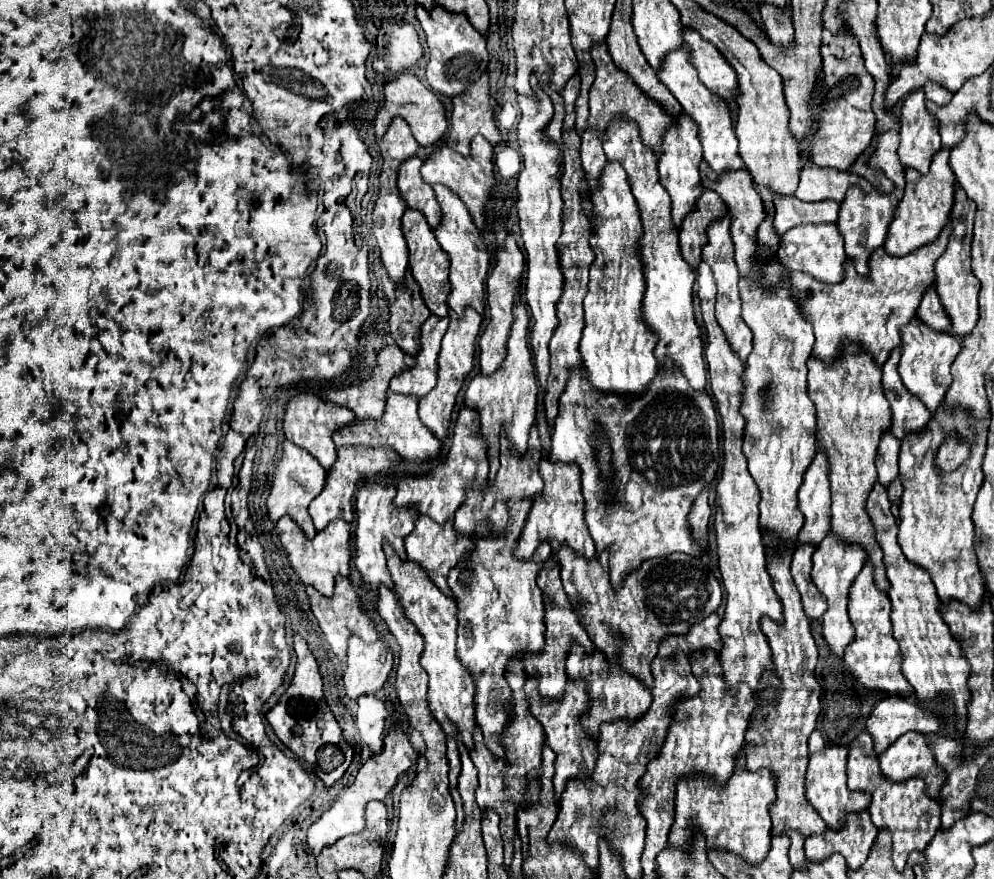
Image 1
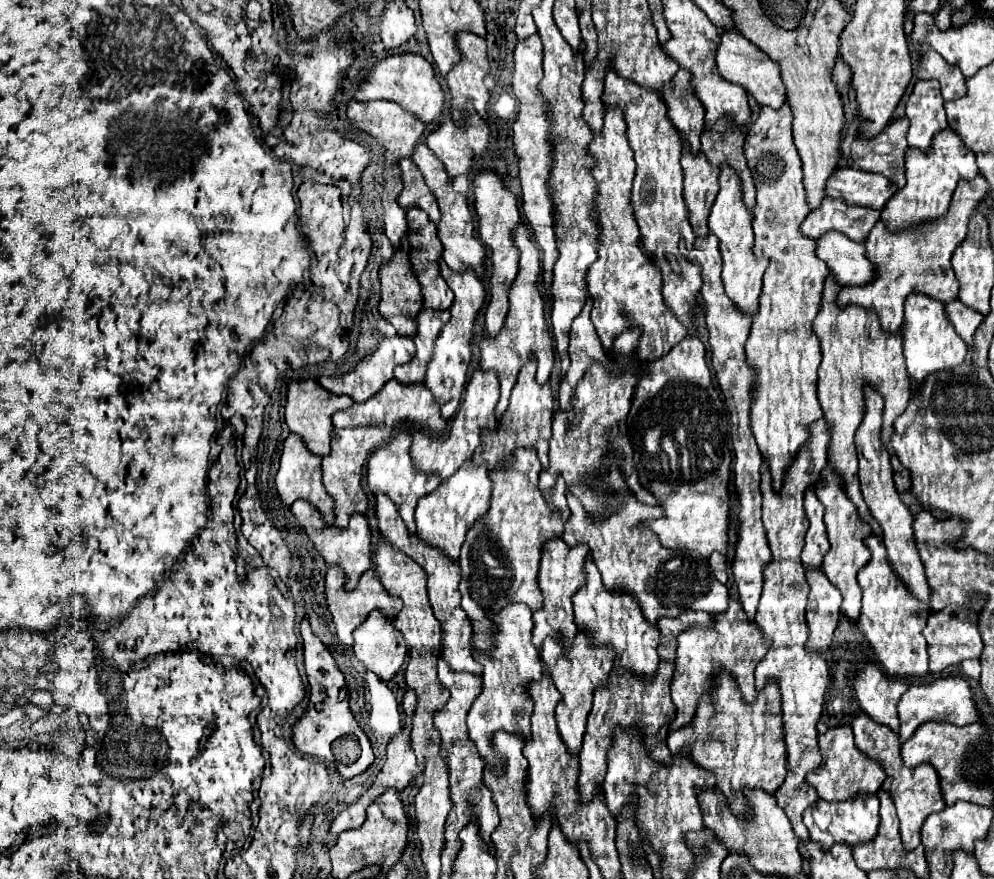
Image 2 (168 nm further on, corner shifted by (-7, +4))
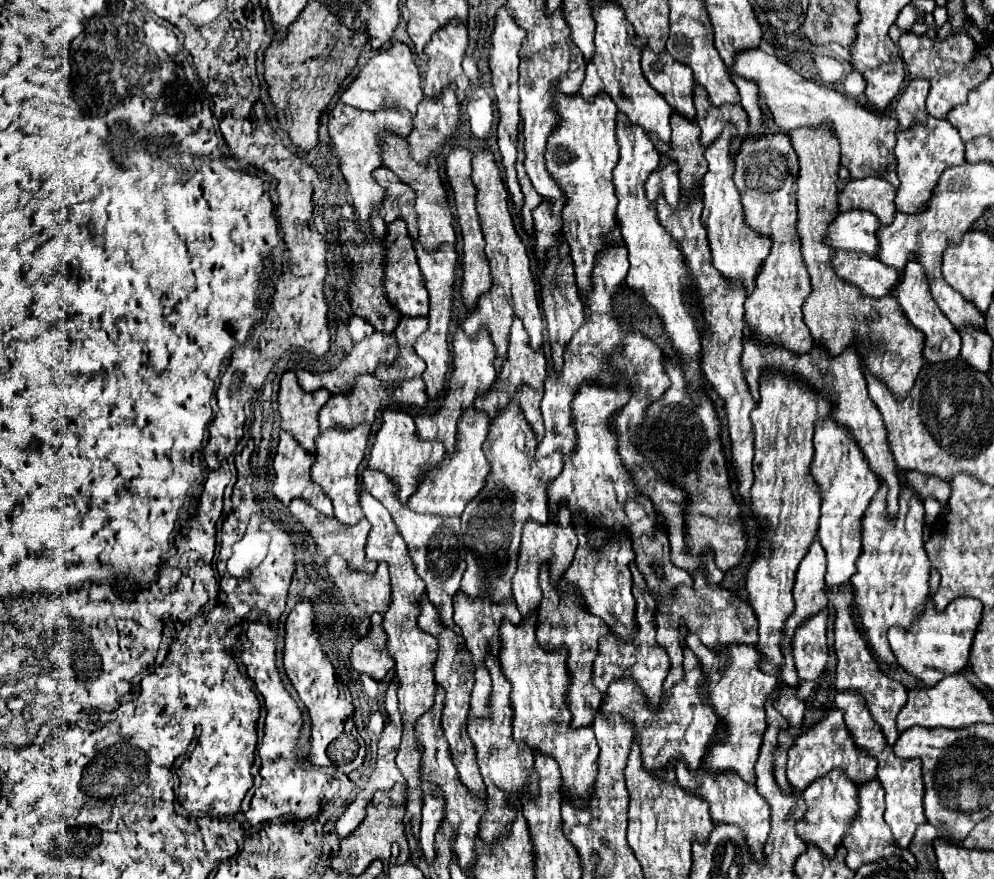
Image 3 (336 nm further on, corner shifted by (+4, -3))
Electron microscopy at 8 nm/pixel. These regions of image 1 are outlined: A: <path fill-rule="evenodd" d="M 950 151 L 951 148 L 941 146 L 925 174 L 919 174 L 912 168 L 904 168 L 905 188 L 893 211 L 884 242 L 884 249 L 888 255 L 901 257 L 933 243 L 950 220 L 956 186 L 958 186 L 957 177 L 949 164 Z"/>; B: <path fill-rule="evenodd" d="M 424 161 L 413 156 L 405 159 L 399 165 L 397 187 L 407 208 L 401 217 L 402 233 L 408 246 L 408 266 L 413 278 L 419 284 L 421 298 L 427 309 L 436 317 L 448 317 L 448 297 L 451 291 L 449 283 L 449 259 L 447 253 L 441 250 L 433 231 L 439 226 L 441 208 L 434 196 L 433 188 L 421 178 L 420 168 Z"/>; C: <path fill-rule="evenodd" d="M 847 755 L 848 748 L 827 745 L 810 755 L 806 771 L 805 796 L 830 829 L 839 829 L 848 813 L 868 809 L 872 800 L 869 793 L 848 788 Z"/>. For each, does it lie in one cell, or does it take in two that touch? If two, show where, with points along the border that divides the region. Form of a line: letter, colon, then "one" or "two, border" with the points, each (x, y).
A: one
B: two, border (408, 208), (419, 211), (433, 229)
C: one

